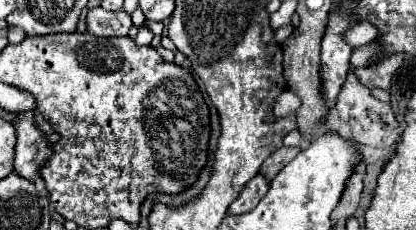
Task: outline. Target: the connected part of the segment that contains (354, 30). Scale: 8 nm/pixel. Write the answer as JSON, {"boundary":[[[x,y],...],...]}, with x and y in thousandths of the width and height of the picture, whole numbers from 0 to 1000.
{"boundary":[[[858,96],[844,122],[834,122],[825,148],[825,174],[844,200],[844,217],[858,217],[897,183],[897,165],[906,165],[906,122],[887,113],[887,96]]]}

